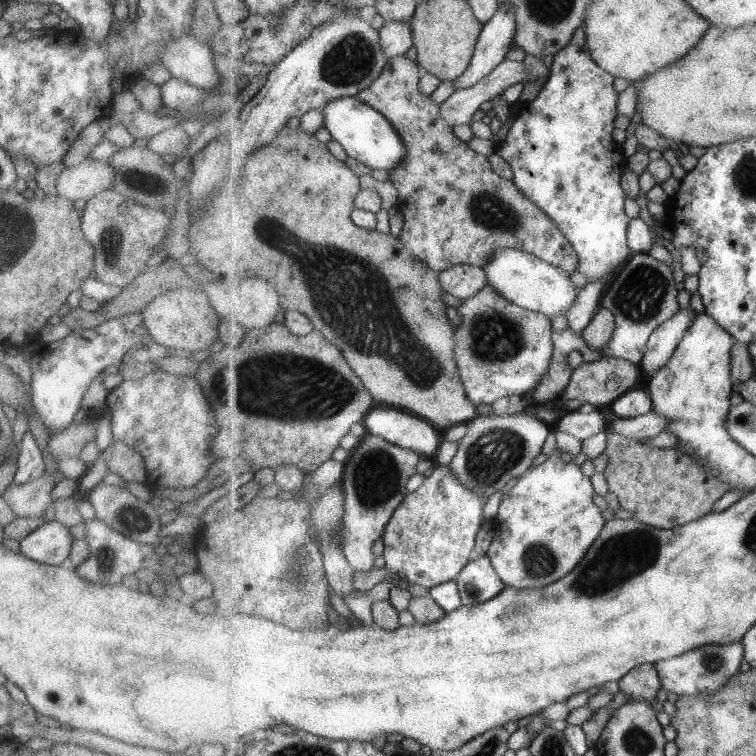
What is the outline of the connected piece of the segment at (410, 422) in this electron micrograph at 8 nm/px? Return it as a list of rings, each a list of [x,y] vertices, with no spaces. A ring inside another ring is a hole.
[[[376,405],[362,422],[368,434],[417,451],[423,457],[435,456],[443,442],[443,433],[429,421],[395,407]]]

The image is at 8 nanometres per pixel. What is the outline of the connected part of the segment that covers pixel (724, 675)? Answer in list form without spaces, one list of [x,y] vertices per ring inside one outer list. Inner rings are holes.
[[[737,641],[727,646],[713,644],[713,646],[699,648],[699,650],[693,649],[687,654],[670,658],[667,662],[659,662],[657,667],[662,678],[662,686],[679,696],[717,693],[728,683],[731,677],[740,672],[739,668],[741,668],[741,662],[745,656],[744,652],[744,644],[742,641]]]

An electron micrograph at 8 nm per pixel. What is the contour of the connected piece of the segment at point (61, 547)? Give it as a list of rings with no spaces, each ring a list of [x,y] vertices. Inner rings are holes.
[[[54,518],[43,521],[19,542],[20,554],[44,565],[61,566],[72,545],[69,529]]]

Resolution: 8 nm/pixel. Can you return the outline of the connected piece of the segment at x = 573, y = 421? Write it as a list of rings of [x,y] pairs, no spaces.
[[[600,408],[590,413],[581,410],[568,412],[557,420],[556,429],[584,441],[601,431],[609,429],[609,423],[601,414]]]

